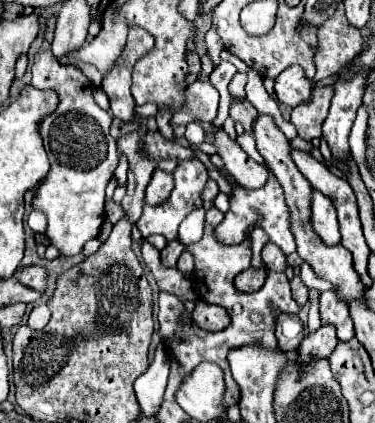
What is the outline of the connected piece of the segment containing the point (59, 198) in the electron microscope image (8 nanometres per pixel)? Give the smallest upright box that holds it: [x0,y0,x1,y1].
[32,49,120,255]

